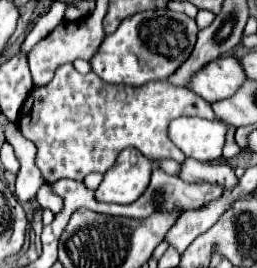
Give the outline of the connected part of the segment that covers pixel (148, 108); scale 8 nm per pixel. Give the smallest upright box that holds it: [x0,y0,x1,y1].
[17,63,217,183]

